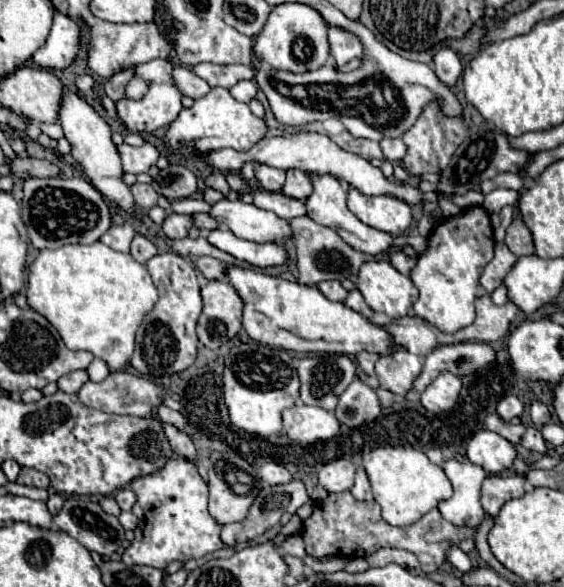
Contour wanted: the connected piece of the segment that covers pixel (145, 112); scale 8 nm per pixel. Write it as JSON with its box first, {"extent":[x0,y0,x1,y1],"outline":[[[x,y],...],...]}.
{"extent":[115,59,183,133],"outline":[[[153,59],[153,61],[147,61],[143,65],[135,65],[135,77],[141,77],[143,81],[147,81],[149,89],[145,93],[143,99],[129,99],[127,95],[123,99],[119,99],[115,103],[117,107],[117,117],[125,123],[125,127],[131,131],[131,133],[153,133],[165,125],[169,125],[177,113],[181,111],[181,99],[183,99],[183,93],[175,87],[175,81],[173,81],[173,69],[177,65],[169,59]]]}

